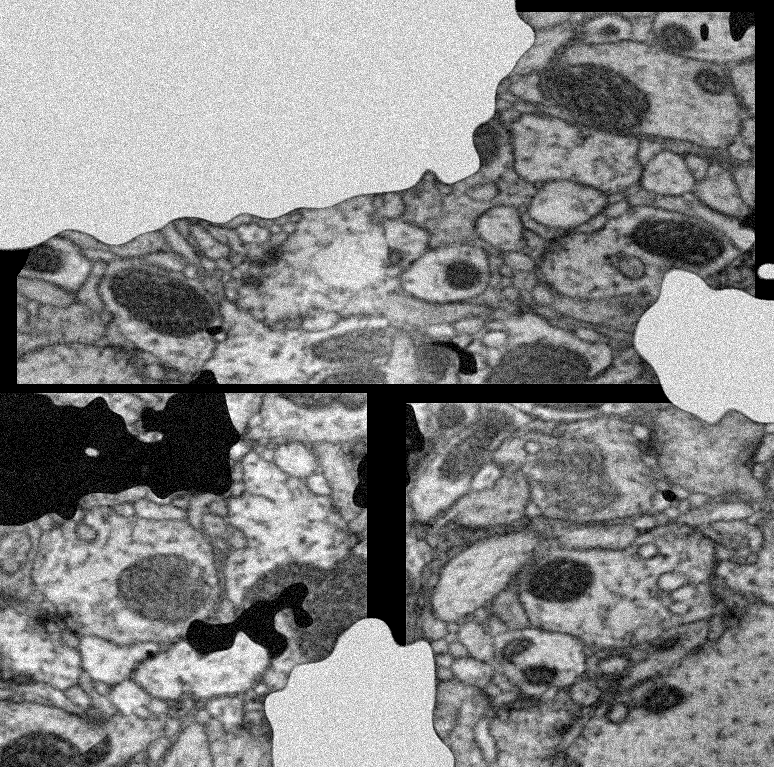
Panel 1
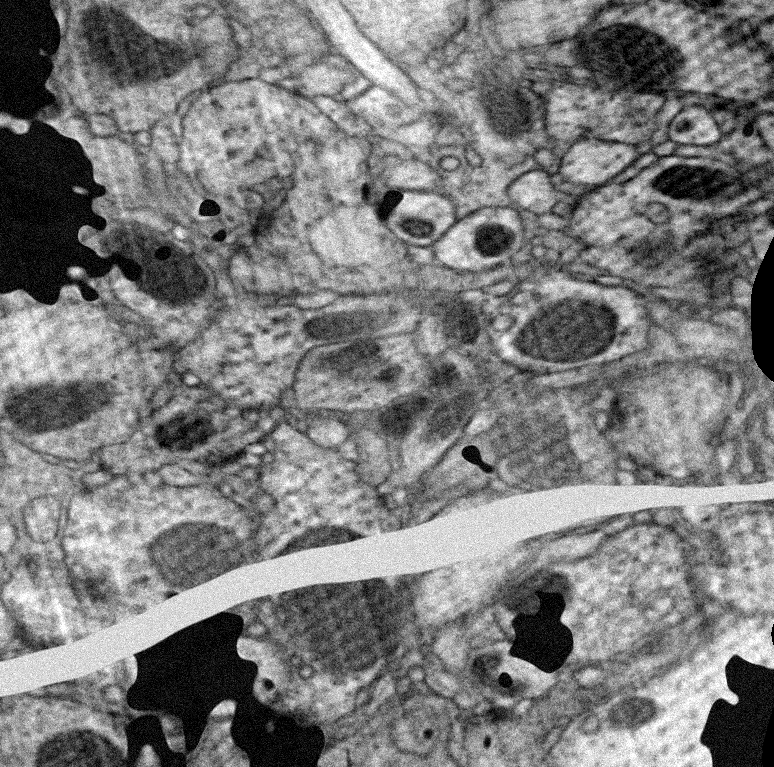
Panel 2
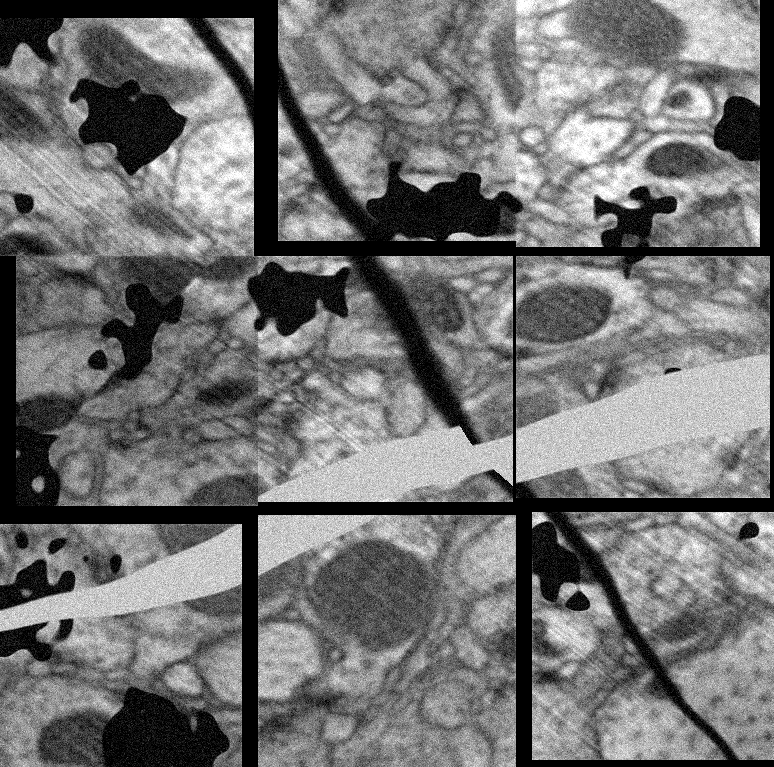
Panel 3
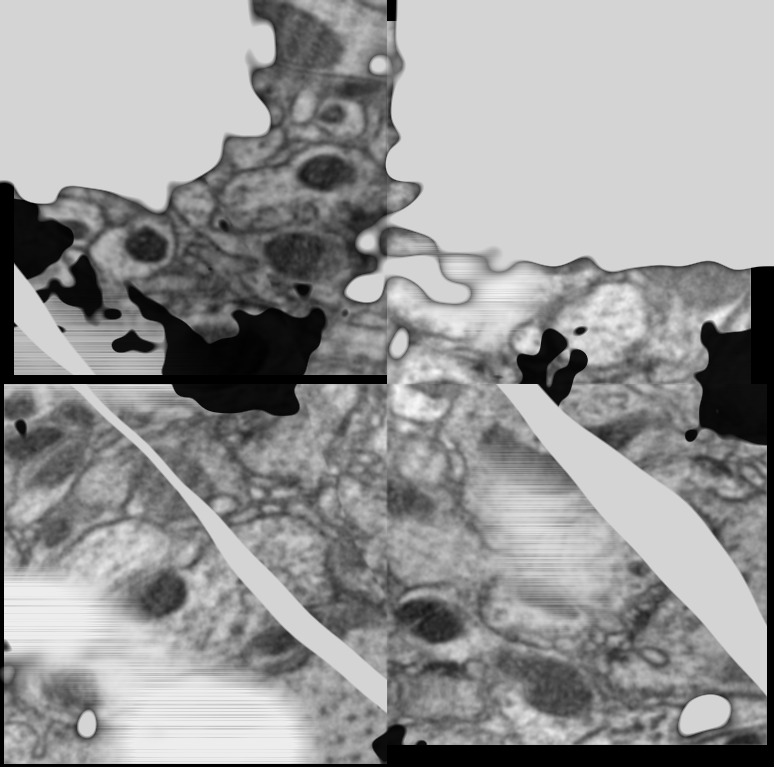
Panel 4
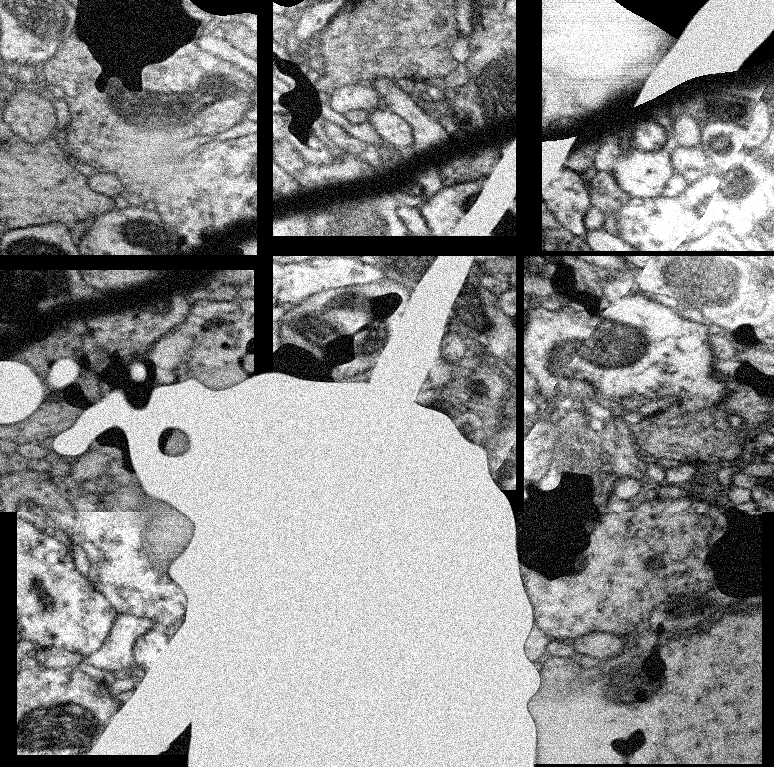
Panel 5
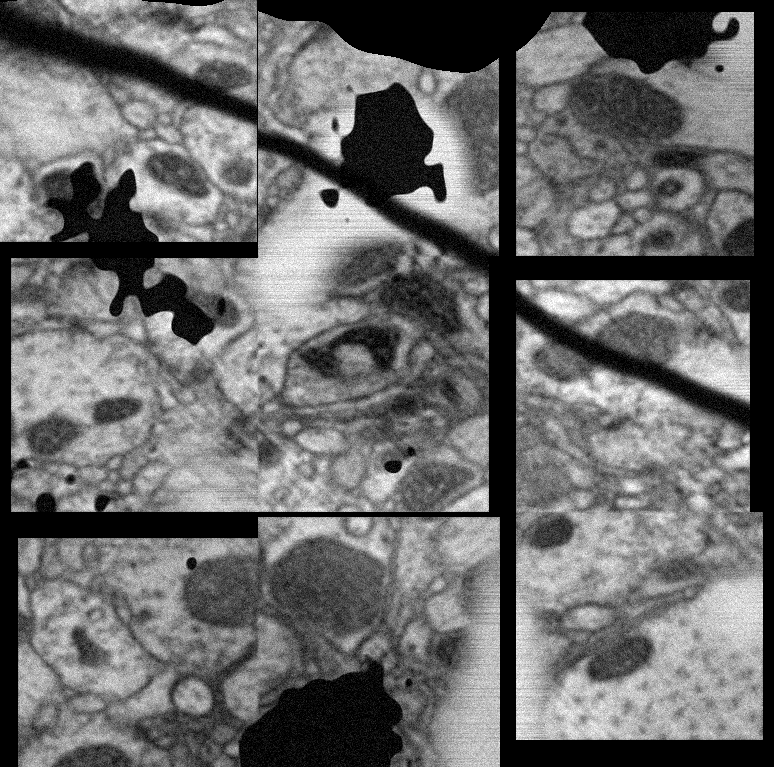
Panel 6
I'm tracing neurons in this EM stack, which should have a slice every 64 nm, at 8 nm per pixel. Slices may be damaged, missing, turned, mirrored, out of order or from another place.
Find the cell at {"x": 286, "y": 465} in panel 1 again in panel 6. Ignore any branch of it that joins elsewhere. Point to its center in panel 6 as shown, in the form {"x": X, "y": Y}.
{"x": 316, "y": 441}

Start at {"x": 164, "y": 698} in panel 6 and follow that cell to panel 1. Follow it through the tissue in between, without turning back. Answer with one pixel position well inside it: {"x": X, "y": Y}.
{"x": 109, "y": 663}

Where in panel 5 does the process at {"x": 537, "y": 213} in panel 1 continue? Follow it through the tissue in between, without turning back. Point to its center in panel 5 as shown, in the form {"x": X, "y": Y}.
{"x": 638, "y": 174}

